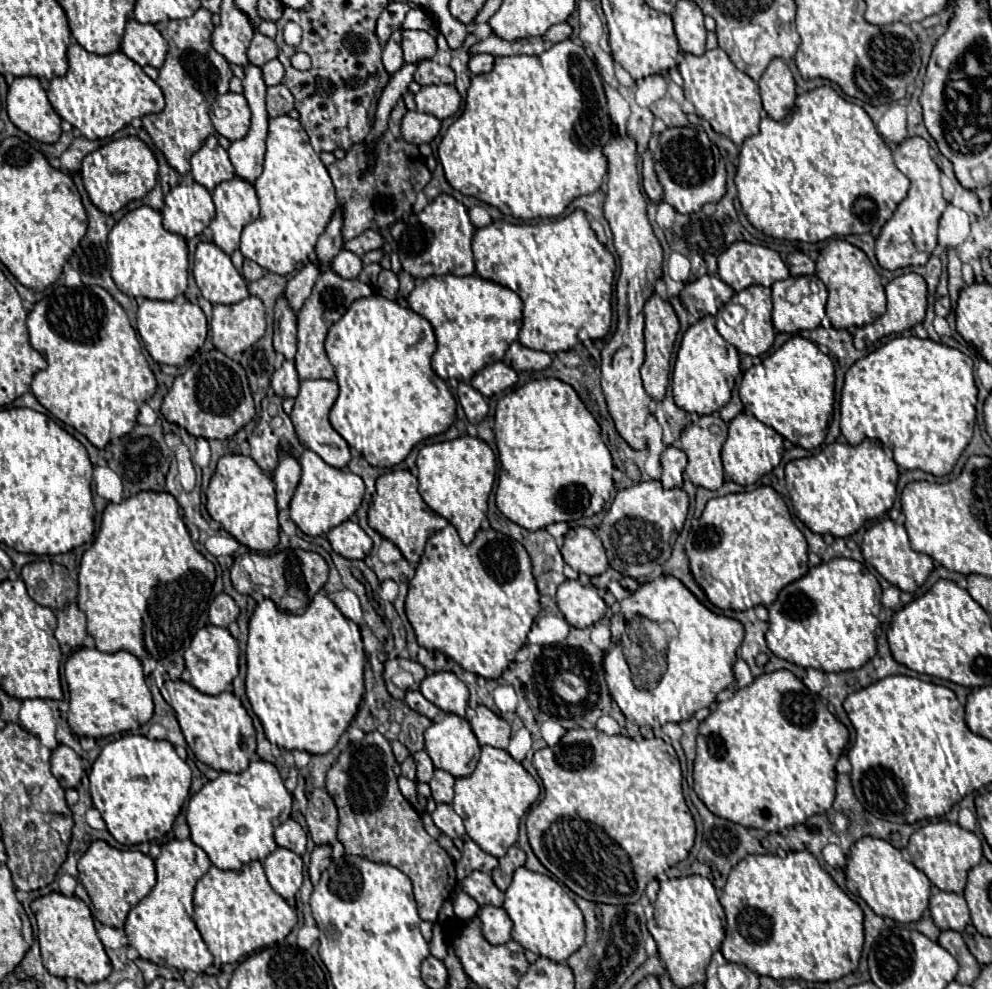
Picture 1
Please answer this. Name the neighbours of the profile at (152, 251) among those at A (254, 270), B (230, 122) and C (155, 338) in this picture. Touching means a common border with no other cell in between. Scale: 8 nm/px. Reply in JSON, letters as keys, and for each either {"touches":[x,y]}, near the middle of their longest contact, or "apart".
{"A":"apart","B":"apart","C":{"touches":[162,299]}}

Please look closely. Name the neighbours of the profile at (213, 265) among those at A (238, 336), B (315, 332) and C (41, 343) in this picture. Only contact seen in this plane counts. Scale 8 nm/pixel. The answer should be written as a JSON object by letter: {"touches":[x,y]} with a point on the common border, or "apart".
{"A":{"touches":[231,303]},"B":"apart","C":"apart"}

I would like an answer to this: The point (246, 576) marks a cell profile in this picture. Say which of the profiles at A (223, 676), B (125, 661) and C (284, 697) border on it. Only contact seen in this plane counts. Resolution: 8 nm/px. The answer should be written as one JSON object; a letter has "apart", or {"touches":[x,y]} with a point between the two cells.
{"A":"apart","B":"apart","C":{"touches":[289,611]}}

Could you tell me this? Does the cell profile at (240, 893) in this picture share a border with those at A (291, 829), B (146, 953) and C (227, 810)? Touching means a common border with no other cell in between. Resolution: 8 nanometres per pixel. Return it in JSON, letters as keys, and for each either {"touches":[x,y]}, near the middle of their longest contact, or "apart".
{"A":"apart","B":{"touches":[200,932]},"C":{"touches":[237,869]}}

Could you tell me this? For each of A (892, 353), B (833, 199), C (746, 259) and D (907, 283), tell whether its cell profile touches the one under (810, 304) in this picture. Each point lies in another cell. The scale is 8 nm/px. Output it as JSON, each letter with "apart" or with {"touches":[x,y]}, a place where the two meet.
{"A":"apart","B":"apart","C":{"touches":[781,279]},"D":"apart"}

